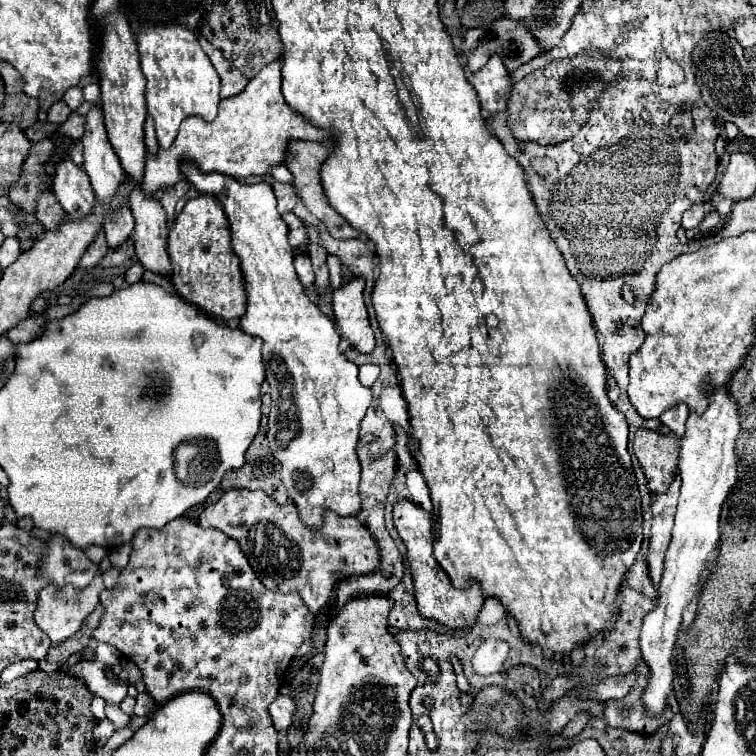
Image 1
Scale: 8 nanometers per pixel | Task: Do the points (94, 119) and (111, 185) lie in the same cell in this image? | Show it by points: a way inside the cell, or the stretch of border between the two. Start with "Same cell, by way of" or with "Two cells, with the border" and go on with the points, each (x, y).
Same cell, by way of (101, 177)

